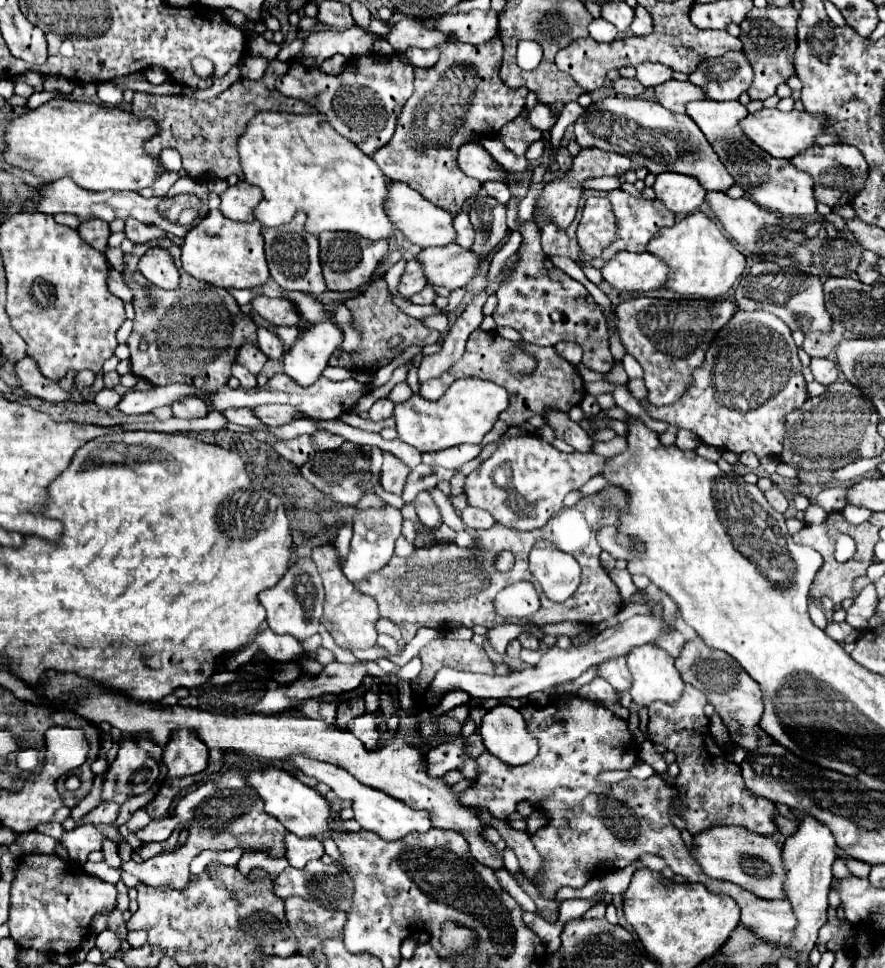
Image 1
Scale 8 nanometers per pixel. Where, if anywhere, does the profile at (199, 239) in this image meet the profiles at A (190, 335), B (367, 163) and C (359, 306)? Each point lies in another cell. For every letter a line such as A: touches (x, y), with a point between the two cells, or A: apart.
A: touches (202, 280)
B: touches (259, 221)
C: apart

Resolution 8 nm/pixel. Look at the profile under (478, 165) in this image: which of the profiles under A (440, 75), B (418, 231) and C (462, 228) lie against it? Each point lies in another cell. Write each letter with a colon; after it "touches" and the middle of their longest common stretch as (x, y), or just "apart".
A: touches (459, 166)
B: apart
C: apart

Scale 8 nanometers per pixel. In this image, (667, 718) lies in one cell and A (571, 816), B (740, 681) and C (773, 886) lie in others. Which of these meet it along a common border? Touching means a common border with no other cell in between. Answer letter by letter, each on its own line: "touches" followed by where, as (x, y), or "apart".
A: touches (681, 798)
B: touches (700, 688)
C: touches (735, 825)

